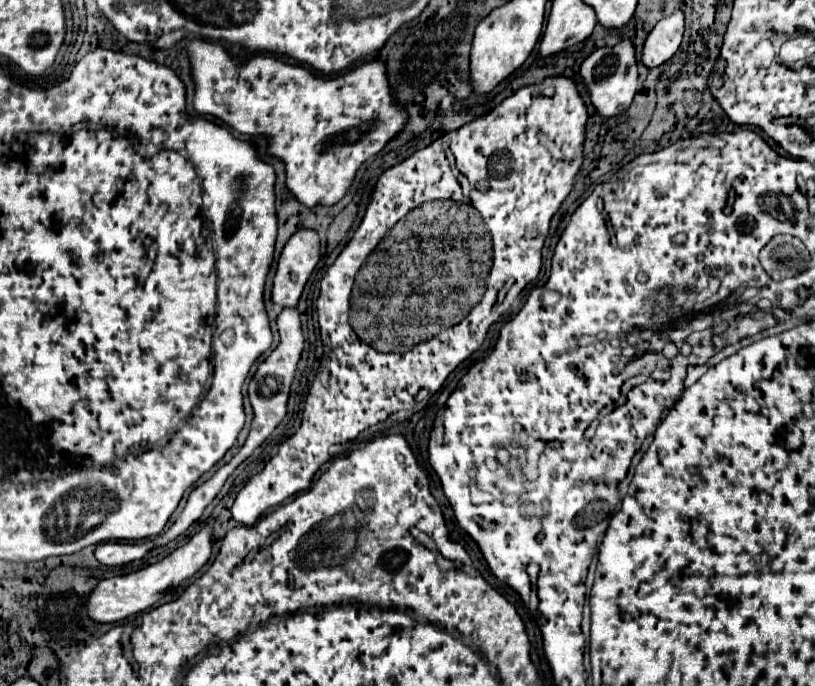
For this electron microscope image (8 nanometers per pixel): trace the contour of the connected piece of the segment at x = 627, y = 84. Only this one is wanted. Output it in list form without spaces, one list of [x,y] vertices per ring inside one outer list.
[[[623,40],[615,48],[599,48],[581,64],[581,84],[585,86],[591,104],[595,106],[595,112],[601,118],[613,118],[621,112],[625,112],[637,92],[637,60],[635,60],[635,48],[631,42]]]

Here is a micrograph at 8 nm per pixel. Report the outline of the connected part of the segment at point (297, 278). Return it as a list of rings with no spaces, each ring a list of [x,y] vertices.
[[[299,230],[285,244],[279,262],[277,274],[273,278],[271,300],[275,306],[293,308],[299,302],[299,296],[309,280],[315,264],[319,262],[319,236],[313,230]]]

